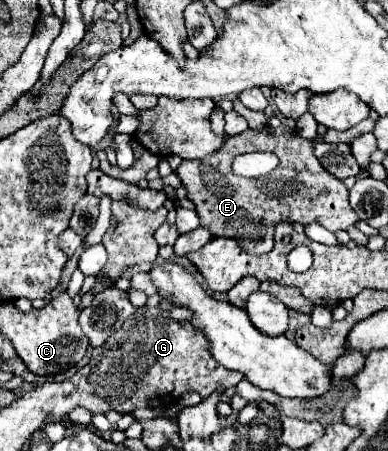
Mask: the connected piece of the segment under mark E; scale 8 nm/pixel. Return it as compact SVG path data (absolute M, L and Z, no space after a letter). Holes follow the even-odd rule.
M286 125L262 129L248 129L236 137L226 139L226 147L210 159L186 159L176 169L182 185L188 191L188 199L194 201L200 225L208 227L216 237L232 237L250 255L262 255L274 245L274 225L280 221L290 223L320 223L328 231L348 229L356 223L358 215L348 203L346 185L328 173L314 157L312 139L304 139L296 129ZM270 151L280 159L280 165L262 177L236 177L232 173L232 159L240 153Z

